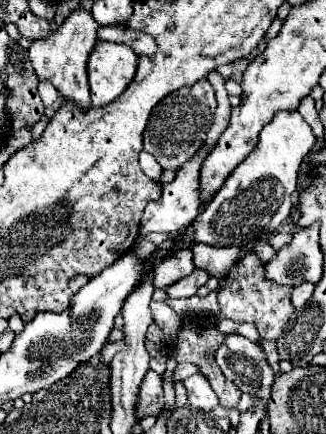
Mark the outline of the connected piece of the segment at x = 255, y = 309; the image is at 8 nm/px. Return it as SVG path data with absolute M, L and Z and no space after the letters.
M254 251L246 253L246 257L242 257L234 263L234 267L226 275L226 285L220 287L220 291L218 291L218 301L220 301L218 317L228 317L236 323L254 323L260 333L260 339L276 341L282 335L292 313L296 311L290 301L290 293L294 287L278 285L278 283L266 279L264 267L266 267L266 263L260 261Z

